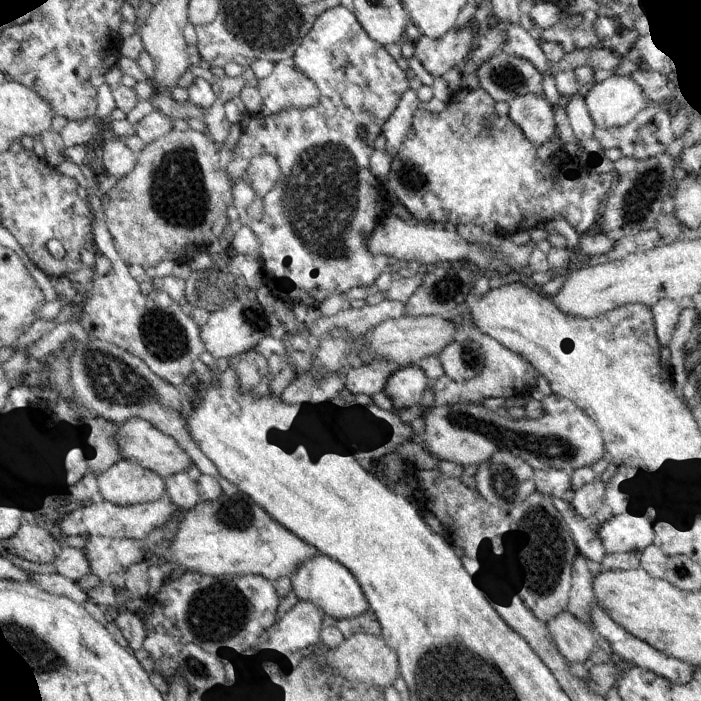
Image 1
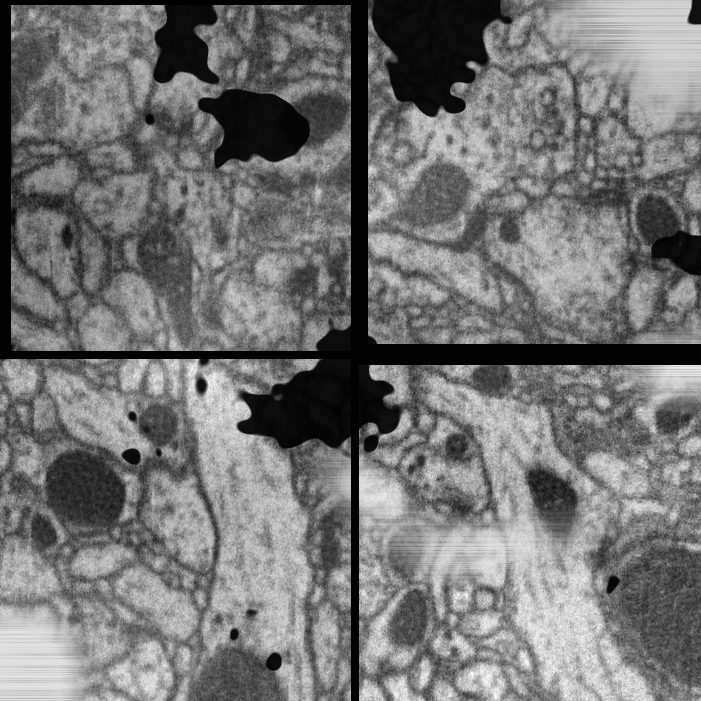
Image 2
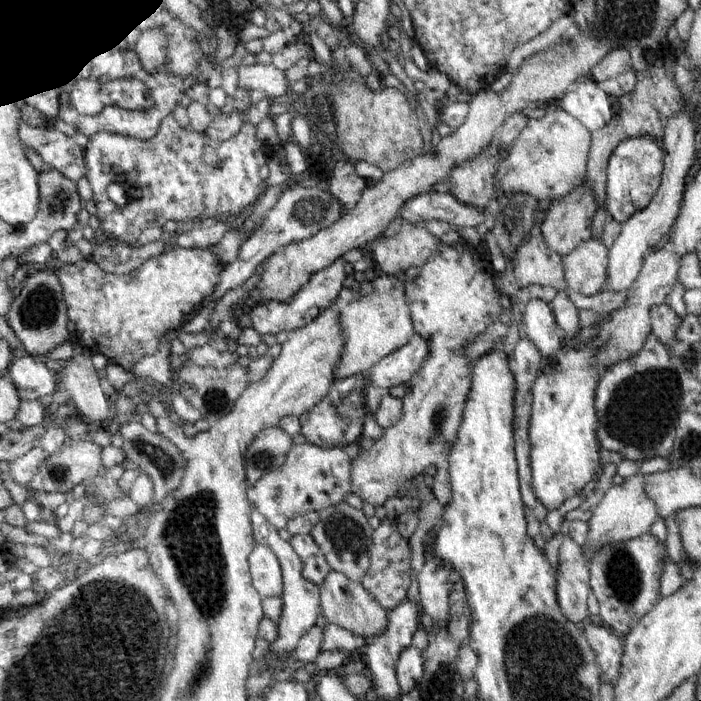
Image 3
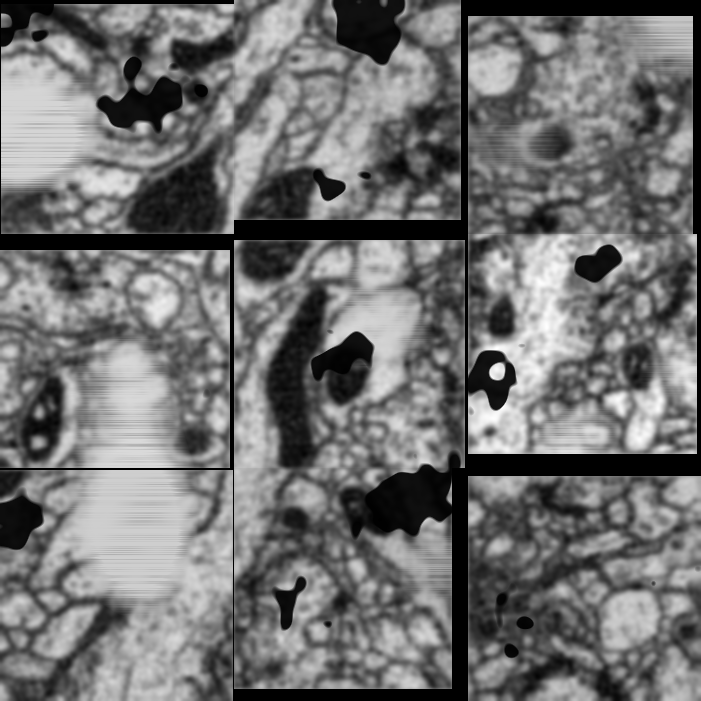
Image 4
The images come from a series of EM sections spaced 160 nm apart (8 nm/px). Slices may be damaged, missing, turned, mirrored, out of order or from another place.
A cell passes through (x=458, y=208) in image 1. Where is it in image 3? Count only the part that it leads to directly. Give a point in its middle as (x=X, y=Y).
(x=122, y=317)

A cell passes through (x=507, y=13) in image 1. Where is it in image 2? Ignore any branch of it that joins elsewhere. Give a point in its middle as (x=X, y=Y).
(x=695, y=196)

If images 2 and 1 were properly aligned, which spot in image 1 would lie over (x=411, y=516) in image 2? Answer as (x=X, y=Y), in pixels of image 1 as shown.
(x=482, y=442)

